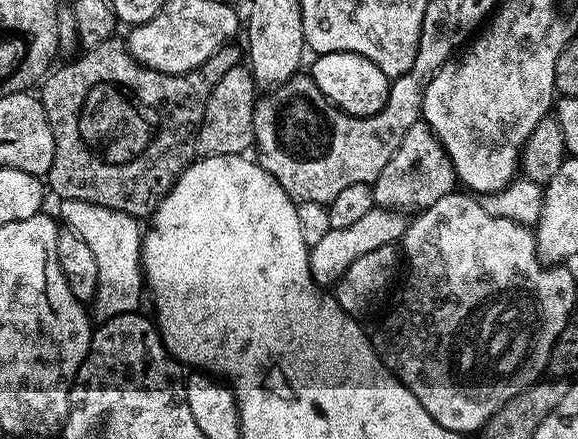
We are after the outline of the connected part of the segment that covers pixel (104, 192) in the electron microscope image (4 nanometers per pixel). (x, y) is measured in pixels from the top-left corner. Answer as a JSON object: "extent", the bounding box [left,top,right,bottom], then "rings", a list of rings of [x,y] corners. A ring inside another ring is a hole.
{"extent":[38,38,242,218],"rings":[[[113,38],[102,42],[98,46],[87,49],[77,60],[72,60],[69,64],[53,67],[48,75],[44,77],[38,88],[38,99],[40,105],[46,110],[46,122],[50,122],[50,134],[54,134],[54,158],[52,165],[46,177],[47,187],[60,200],[82,200],[91,204],[98,204],[113,208],[114,210],[122,210],[126,214],[137,218],[147,217],[149,213],[155,209],[158,203],[158,197],[167,192],[175,183],[177,176],[188,167],[193,159],[194,145],[198,140],[200,124],[204,121],[204,111],[206,110],[206,102],[210,98],[210,90],[214,90],[214,86],[218,82],[218,78],[222,78],[222,74],[226,74],[226,70],[237,67],[242,60],[242,52],[236,49],[235,43],[229,42],[223,48],[210,58],[206,58],[204,62],[194,70],[183,72],[182,74],[166,74],[159,72],[153,68],[148,68],[145,64],[139,64],[138,61],[128,53],[128,45],[123,39]]]}

